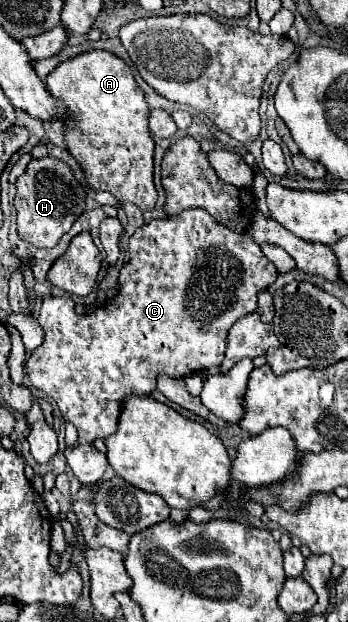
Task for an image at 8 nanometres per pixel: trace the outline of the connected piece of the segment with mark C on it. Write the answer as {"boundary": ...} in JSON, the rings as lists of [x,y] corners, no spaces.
{"boundary":[[[191,208],[173,218],[151,220],[137,228],[129,240],[129,262],[119,270],[119,294],[93,312],[79,316],[73,298],[67,294],[43,300],[39,324],[43,326],[45,342],[27,358],[25,372],[37,390],[57,402],[63,420],[77,428],[79,444],[65,448],[65,456],[81,484],[97,482],[107,468],[107,458],[97,454],[93,440],[107,438],[117,430],[123,396],[149,396],[159,374],[175,378],[219,366],[225,356],[229,328],[241,316],[257,310],[257,294],[267,290],[275,278],[273,262],[263,256],[251,236],[227,230],[203,208]]]}

